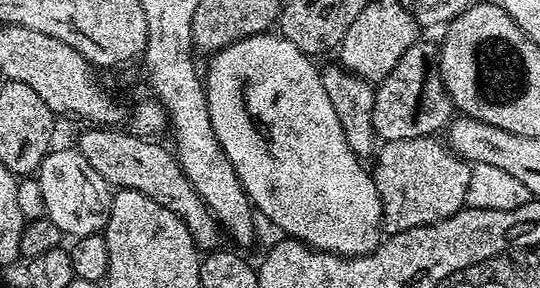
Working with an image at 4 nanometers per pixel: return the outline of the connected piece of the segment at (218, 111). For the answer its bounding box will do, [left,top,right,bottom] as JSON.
[206,33,382,257]

